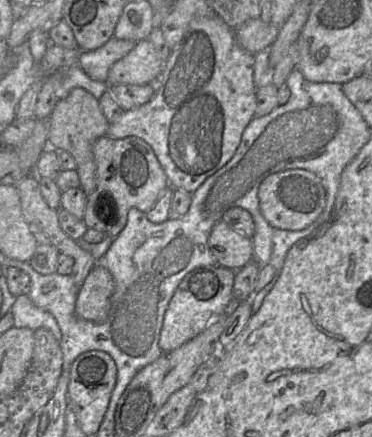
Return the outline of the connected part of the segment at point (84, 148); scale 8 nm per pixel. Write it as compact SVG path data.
M74 88L63 99L59 100L50 116L49 146L57 151L65 150L76 161L76 171L80 179L80 187L86 195L96 189L96 164L93 154L95 141L107 135L109 122L101 111L99 101L89 92Z

